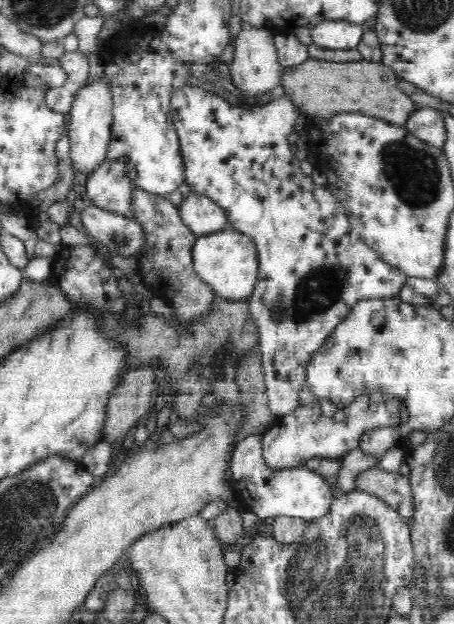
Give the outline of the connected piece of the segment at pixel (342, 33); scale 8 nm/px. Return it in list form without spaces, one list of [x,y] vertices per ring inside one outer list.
[[[346,20],[320,22],[310,30],[312,43],[328,49],[354,49],[363,34],[361,26]]]

